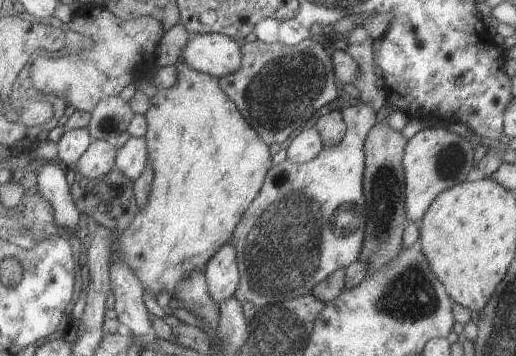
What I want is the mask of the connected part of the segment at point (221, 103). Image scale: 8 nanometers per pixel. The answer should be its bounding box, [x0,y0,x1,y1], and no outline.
[121,57,273,296]

